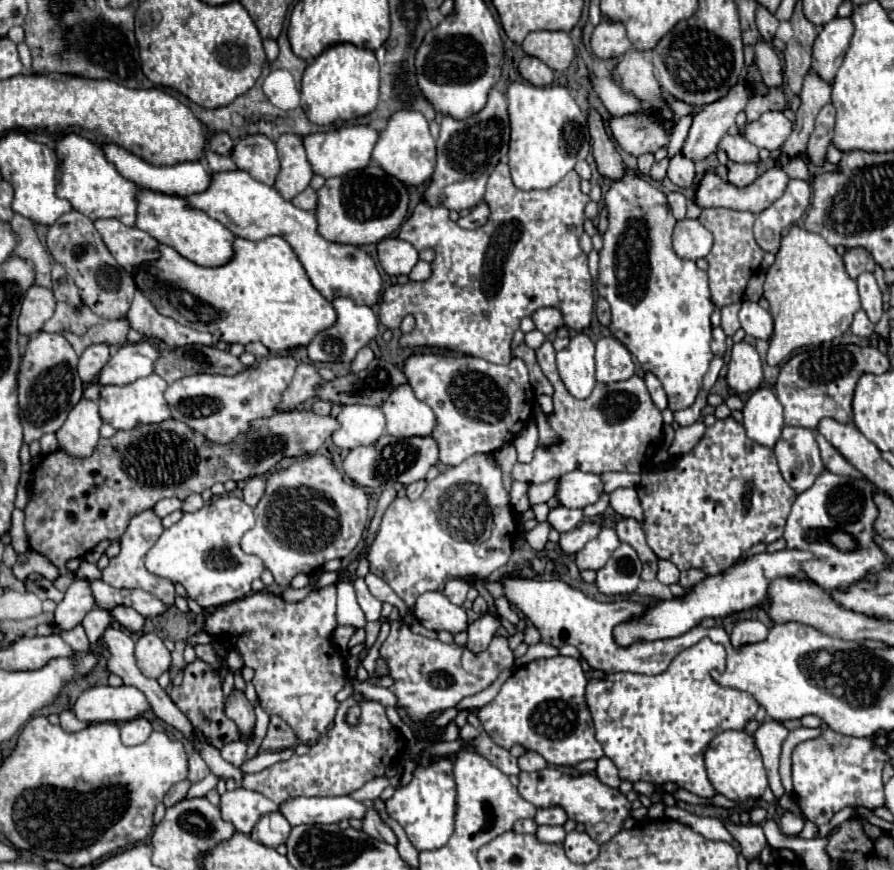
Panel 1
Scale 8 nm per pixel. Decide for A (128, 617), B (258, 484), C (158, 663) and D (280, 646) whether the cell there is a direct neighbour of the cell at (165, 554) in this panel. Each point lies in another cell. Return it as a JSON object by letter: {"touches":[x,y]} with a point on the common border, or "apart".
{"A":"apart","B":{"touches":[245,501]},"C":"apart","D":{"touches":[229,602]}}

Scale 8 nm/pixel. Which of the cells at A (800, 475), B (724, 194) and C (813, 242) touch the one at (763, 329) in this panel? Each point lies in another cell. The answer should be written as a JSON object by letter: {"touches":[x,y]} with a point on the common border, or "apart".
{"A":"apart","B":"apart","C":{"touches":[773,324]}}

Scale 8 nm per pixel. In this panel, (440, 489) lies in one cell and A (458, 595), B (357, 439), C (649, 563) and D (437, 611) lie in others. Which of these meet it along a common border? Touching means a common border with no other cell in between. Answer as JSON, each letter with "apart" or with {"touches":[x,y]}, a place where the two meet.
{"A":{"touches":[457,577]},"B":"apart","C":"apart","D":{"touches":[423,593]}}

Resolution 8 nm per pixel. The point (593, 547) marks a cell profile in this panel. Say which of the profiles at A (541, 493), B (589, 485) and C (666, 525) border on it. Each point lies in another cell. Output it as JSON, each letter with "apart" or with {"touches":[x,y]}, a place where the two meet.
{"A":"apart","B":"apart","C":"apart"}

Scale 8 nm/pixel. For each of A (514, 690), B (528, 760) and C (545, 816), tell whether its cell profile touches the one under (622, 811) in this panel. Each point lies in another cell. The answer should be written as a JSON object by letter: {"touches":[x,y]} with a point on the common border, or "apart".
{"A":{"touches":[555,766]},"B":{"touches":[533,771]},"C":{"touches":[556,805]}}

